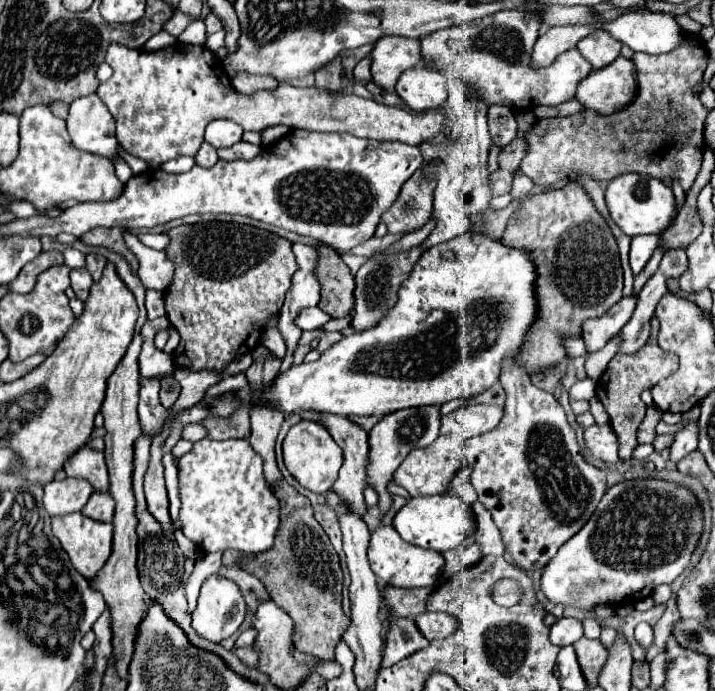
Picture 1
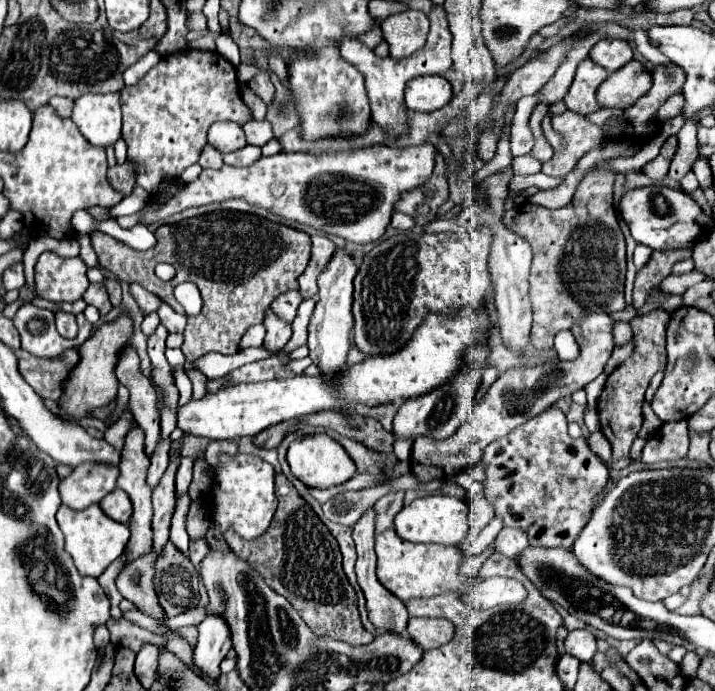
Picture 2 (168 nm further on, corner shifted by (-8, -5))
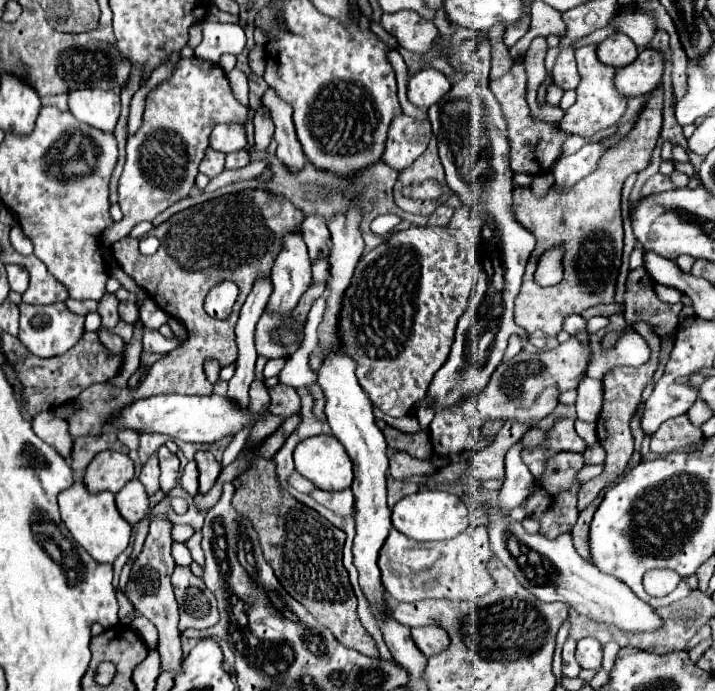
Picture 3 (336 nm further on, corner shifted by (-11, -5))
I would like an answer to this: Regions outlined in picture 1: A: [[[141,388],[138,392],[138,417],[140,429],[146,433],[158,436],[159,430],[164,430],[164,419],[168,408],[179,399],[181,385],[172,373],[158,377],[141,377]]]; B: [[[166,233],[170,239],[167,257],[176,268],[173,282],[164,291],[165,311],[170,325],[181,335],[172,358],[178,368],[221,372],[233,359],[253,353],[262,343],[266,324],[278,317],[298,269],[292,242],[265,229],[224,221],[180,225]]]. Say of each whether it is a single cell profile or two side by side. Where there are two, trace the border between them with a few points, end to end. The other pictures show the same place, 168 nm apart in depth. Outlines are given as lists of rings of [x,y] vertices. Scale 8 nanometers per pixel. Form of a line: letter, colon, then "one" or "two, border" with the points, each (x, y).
A: two, border (172, 377), (166, 378), (159, 388), (158, 400), (166, 409)
B: one

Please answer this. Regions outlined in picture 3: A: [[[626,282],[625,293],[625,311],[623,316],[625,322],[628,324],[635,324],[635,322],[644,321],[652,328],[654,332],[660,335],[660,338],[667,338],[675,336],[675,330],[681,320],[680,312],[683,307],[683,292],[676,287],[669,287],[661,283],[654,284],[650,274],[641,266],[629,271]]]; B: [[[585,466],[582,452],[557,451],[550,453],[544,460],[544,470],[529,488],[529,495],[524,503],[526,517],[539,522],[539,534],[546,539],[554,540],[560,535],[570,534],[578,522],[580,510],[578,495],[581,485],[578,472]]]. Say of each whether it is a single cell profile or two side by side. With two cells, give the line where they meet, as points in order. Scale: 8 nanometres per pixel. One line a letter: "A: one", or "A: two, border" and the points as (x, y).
A: two, border (655, 284), (653, 287), (654, 292), (662, 301), (668, 303), (681, 302)
B: one

